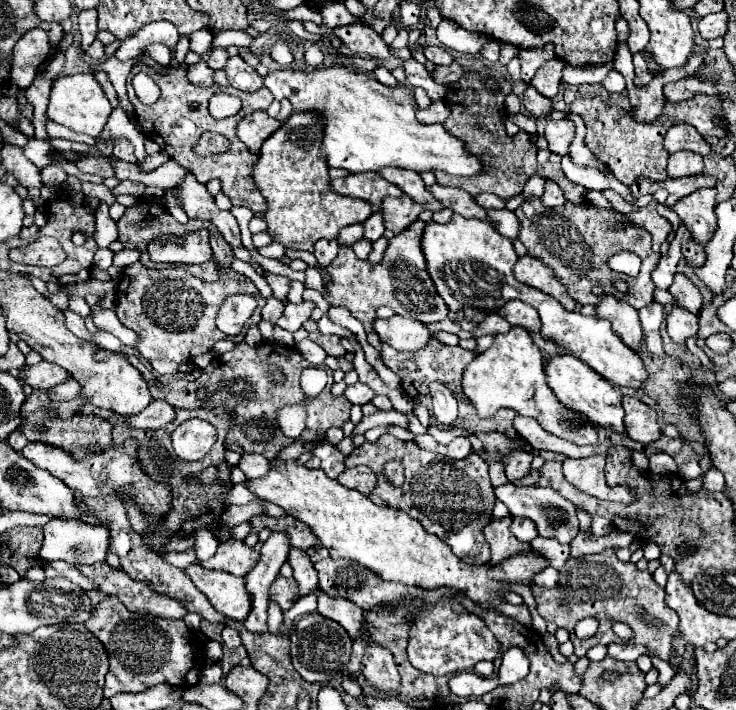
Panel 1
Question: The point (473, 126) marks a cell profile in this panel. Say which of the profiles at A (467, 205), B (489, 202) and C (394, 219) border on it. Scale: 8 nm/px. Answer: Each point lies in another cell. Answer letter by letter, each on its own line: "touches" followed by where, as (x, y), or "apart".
A: touches (456, 187)
B: touches (492, 194)
C: apart

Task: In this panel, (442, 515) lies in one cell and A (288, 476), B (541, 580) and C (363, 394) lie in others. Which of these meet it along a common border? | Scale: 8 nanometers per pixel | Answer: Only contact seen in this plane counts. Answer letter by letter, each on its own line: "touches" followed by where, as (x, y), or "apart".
A: touches (427, 531)
B: apart
C: apart

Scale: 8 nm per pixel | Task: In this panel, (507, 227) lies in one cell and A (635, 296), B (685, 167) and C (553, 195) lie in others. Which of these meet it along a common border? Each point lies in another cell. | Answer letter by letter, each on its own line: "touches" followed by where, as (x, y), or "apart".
A: touches (519, 223)
B: apart
C: apart

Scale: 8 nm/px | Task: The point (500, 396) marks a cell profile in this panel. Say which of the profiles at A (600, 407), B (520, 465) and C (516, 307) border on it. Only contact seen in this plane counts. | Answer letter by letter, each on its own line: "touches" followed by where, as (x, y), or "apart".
A: touches (563, 403)
B: apart
C: touches (524, 328)

